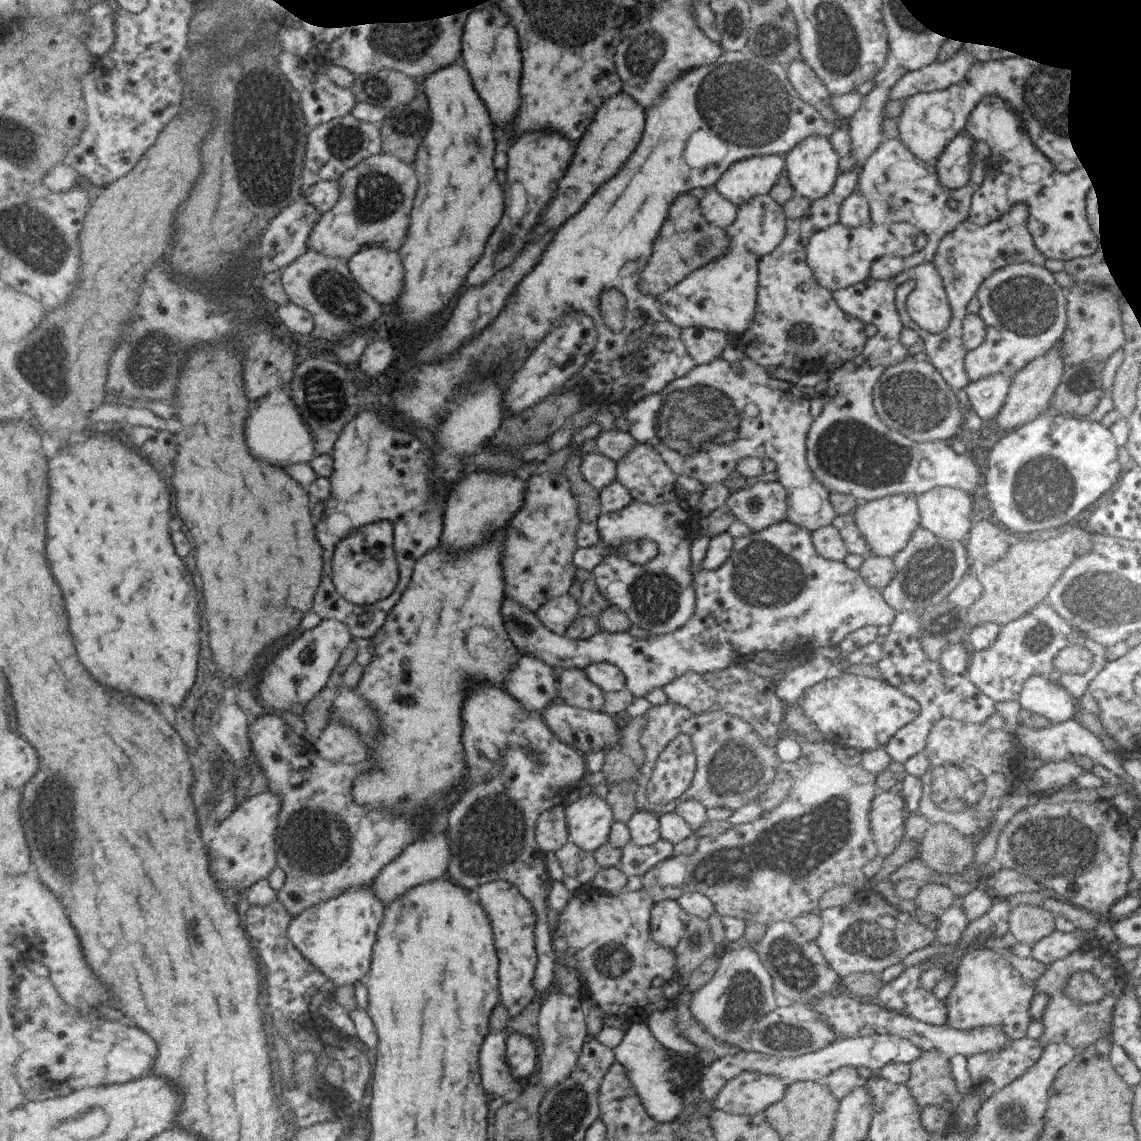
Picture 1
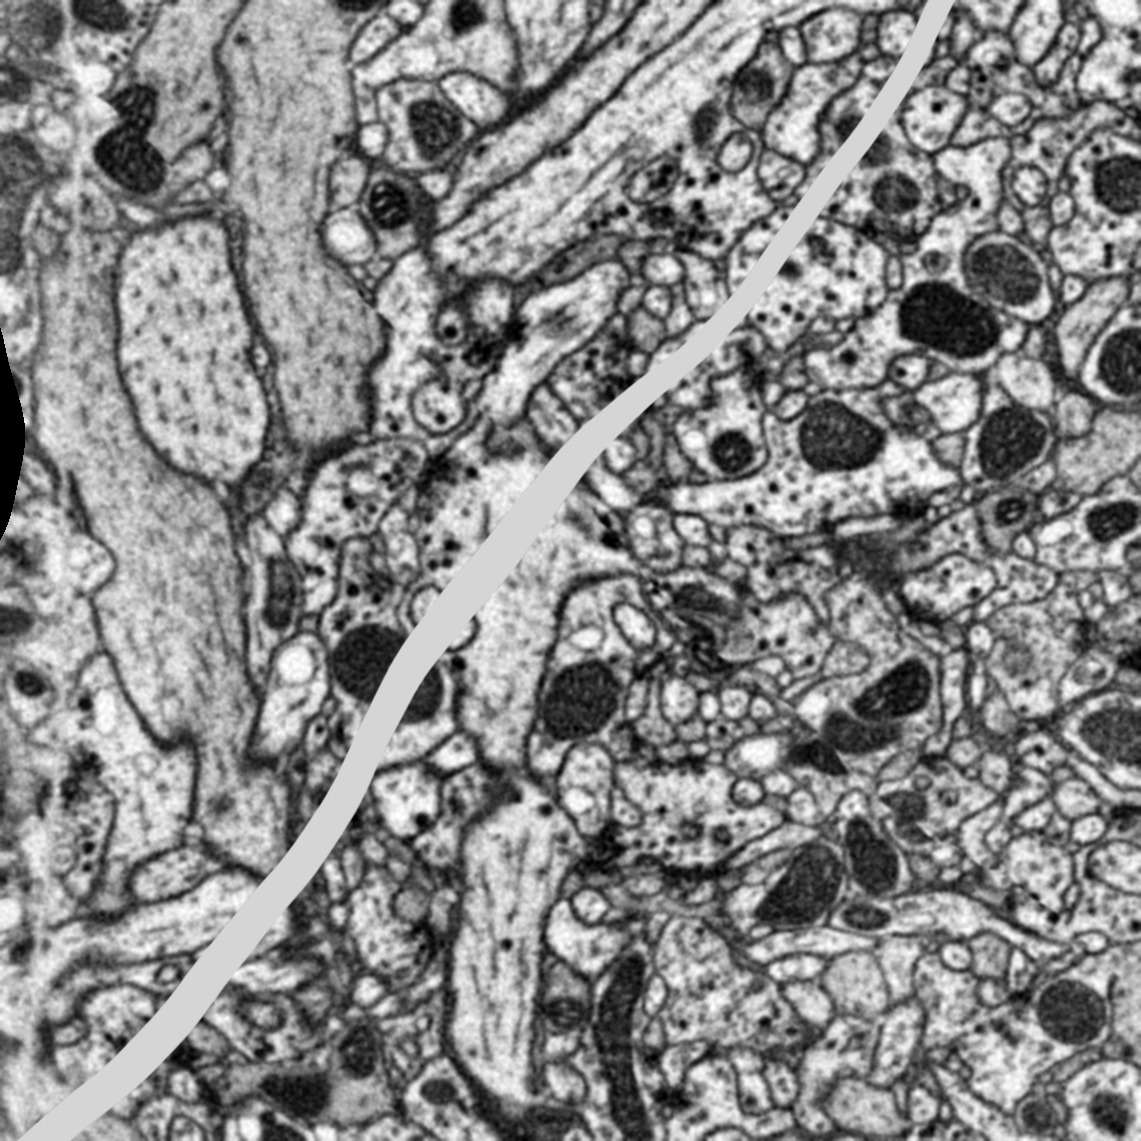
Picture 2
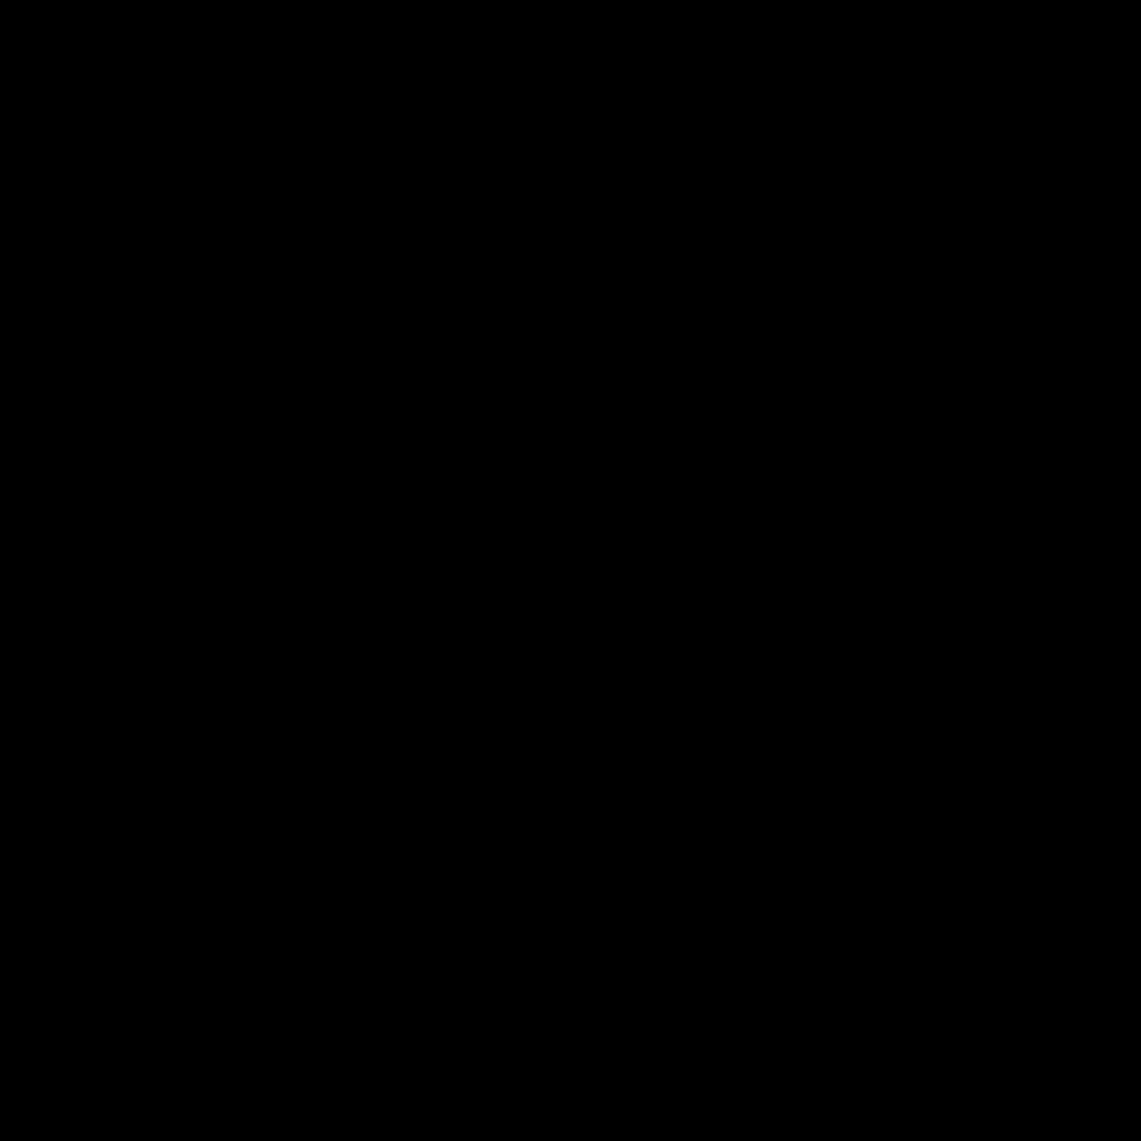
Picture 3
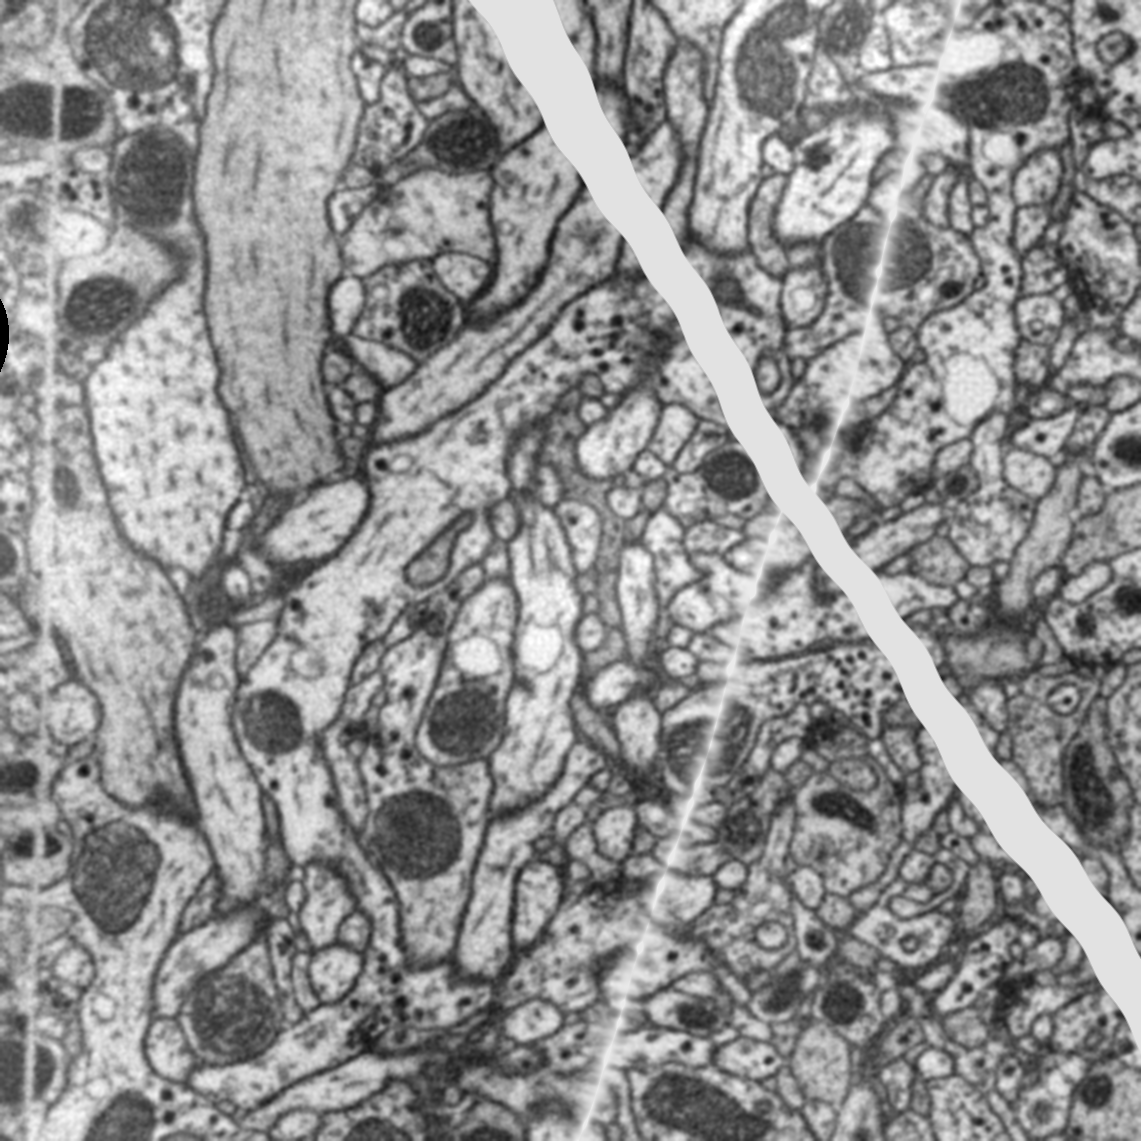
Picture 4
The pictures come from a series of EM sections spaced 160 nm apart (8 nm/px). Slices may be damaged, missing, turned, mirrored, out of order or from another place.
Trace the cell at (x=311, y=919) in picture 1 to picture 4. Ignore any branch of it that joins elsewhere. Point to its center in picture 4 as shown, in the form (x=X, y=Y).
(x=332, y=973)

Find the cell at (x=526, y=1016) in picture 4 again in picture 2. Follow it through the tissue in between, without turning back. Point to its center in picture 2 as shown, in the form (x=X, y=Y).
(x=592, y=906)

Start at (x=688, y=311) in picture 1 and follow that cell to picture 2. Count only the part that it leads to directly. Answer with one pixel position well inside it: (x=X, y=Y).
(x=792, y=129)

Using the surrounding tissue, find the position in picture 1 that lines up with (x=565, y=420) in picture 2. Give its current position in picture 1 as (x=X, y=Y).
(x=512, y=599)

